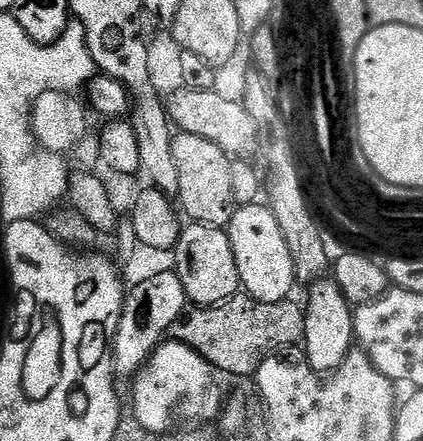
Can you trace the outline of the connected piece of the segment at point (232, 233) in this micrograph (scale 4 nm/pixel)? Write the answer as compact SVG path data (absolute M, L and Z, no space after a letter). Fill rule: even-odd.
M254 202L238 207L227 225L241 288L259 302L279 302L295 287L291 255L270 207Z

